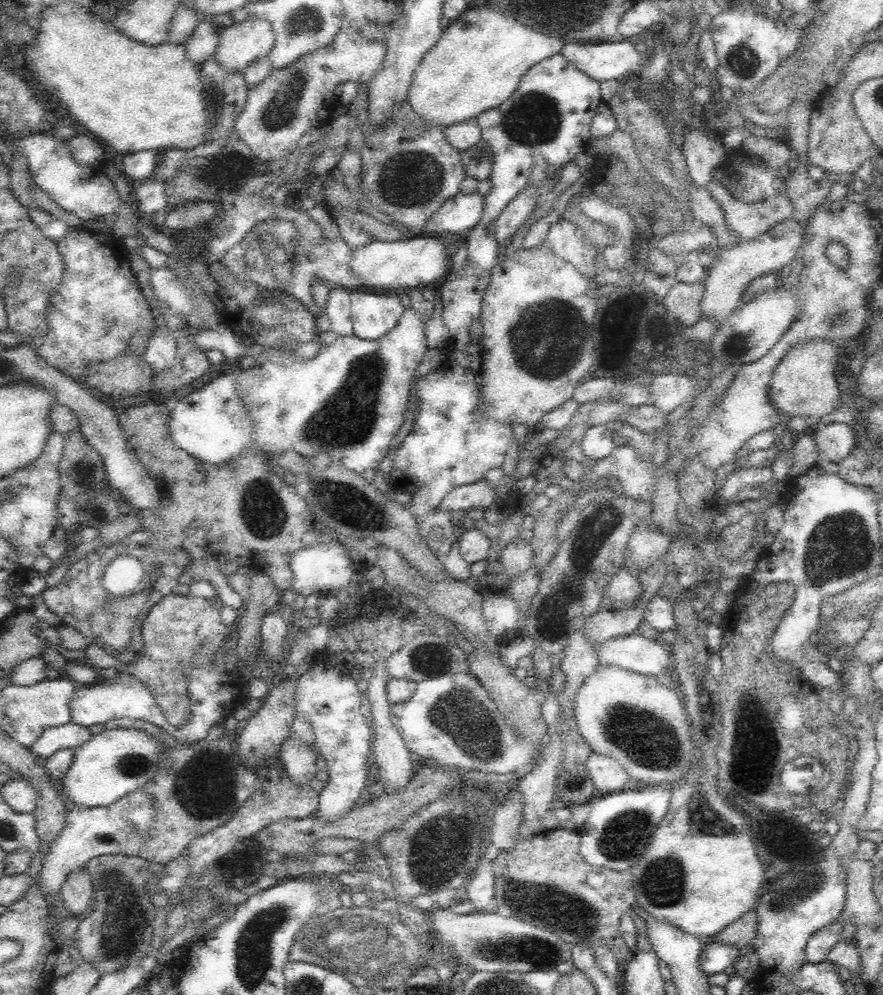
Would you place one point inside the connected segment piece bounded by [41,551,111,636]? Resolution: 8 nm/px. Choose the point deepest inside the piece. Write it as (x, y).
(81, 590)

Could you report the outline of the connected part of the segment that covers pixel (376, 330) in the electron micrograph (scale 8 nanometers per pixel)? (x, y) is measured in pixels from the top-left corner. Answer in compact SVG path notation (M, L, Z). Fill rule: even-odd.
M350 293L353 335L364 340L378 340L394 329L405 312L400 296Z

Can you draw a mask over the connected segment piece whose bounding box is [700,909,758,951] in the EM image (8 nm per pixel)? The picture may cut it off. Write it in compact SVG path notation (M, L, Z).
M748 910L740 918L737 918L732 924L726 926L718 934L711 937L700 937L704 944L709 942L721 942L728 946L733 946L738 950L746 948L751 951L751 946L756 934L758 917L756 910Z

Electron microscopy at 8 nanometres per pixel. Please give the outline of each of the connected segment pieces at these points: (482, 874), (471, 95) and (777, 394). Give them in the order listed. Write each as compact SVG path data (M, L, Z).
M483 856L478 860L474 876L470 878L470 882L464 889L474 905L475 912L494 908L495 871L490 861Z
M469 5L450 26L443 29L438 42L422 57L410 82L406 99L411 109L430 124L448 127L476 119L481 112L506 102L518 88L527 70L558 54L560 48L562 42L558 38L550 38L531 28L528 30L528 26L520 24L511 14L498 12L487 5Z
M812 338L806 342L798 342L792 346L778 366L774 369L771 376L771 383L769 388L769 397L774 407L782 414L788 417L802 417L812 424L828 414L833 414L842 404L840 398L840 388L836 381L836 362L838 356L845 351L845 348L837 346L830 340L823 340L822 338Z

